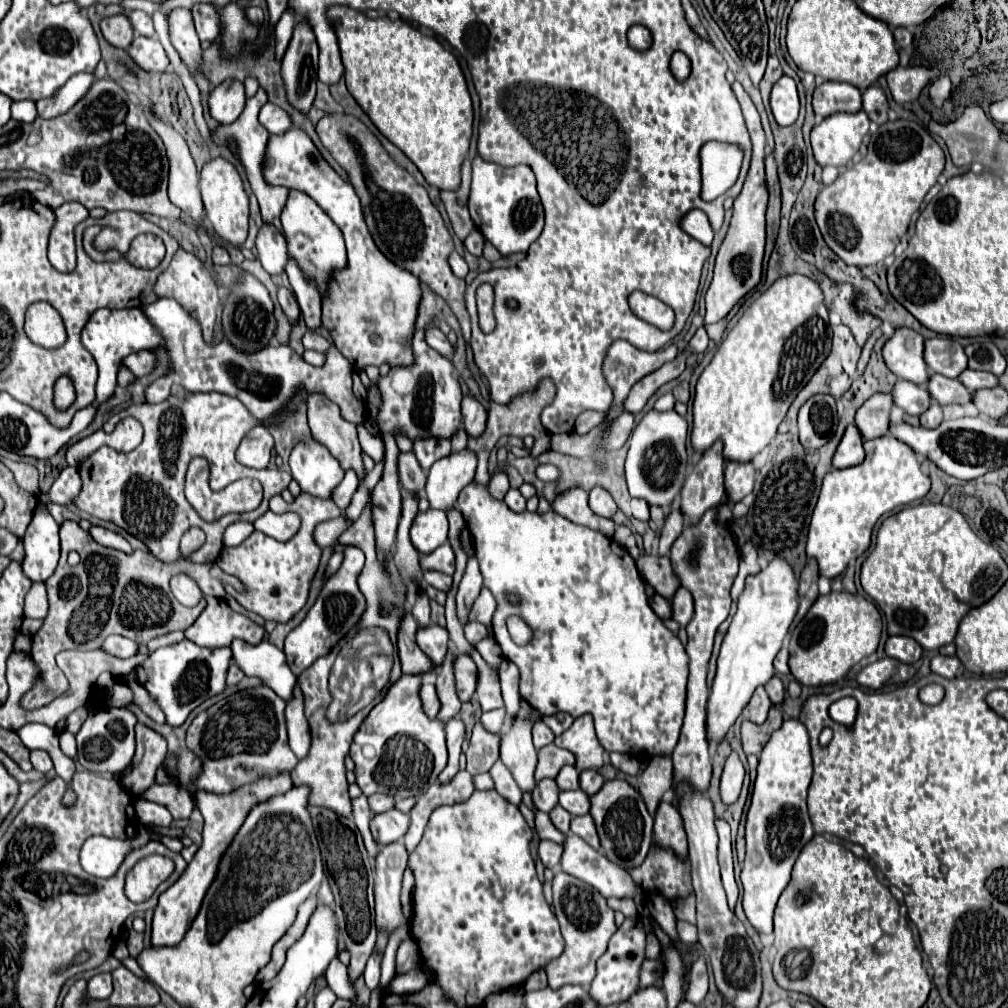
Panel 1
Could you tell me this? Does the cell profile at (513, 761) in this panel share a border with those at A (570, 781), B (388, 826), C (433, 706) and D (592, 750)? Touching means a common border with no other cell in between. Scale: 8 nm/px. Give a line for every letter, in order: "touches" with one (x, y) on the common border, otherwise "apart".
A: apart
B: apart
C: apart
D: apart

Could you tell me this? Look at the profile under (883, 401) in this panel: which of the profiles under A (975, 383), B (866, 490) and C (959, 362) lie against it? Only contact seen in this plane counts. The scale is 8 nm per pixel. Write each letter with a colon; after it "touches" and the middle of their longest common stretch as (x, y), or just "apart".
A: apart
B: touches (877, 437)
C: apart

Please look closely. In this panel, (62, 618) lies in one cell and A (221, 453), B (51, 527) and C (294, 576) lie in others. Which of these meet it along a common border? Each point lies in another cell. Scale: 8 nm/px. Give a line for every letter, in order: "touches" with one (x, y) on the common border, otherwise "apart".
A: touches (181, 549)
B: touches (51, 575)
C: touches (233, 576)

